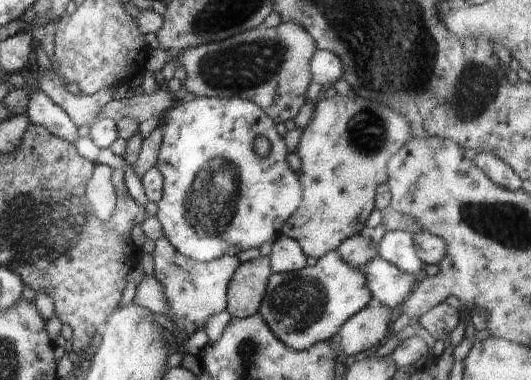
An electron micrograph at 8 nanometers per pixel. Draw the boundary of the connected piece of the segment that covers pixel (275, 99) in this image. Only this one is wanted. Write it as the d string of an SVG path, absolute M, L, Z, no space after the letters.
M293 21L281 22L277 27L255 27L228 39L191 47L178 56L187 72L183 86L187 93L198 97L239 97L255 103L276 124L293 120L307 99L307 89L312 83L310 62L317 50L315 39Z

